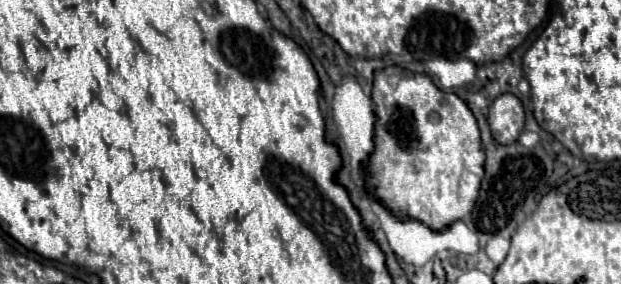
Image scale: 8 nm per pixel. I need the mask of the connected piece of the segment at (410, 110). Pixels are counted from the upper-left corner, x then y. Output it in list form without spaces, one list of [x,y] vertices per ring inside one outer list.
[[[403,68],[375,72],[375,152],[367,178],[373,194],[397,216],[417,218],[441,230],[473,210],[483,176],[483,150],[475,116],[467,104],[441,92],[429,76]]]

